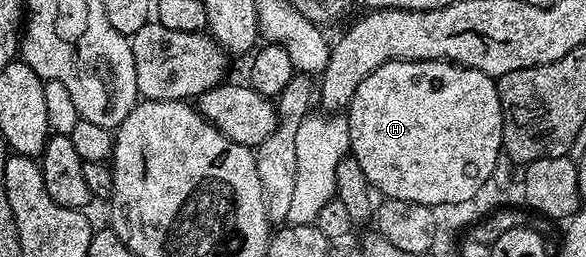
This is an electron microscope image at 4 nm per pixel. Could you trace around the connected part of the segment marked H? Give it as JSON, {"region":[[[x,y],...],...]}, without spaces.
{"region":[[[388,61],[387,64],[371,71],[367,79],[363,79],[363,83],[359,83],[355,95],[347,106],[351,155],[366,173],[370,186],[376,192],[378,189],[379,192],[385,193],[381,195],[386,198],[394,197],[430,207],[441,203],[461,203],[463,200],[469,200],[481,193],[480,189],[484,187],[485,180],[493,177],[493,169],[496,167],[499,150],[502,148],[501,132],[505,117],[500,111],[494,112],[494,117],[477,117],[481,113],[481,104],[484,101],[491,103],[497,101],[497,83],[494,78],[479,75],[476,69],[467,69],[452,61]]]}

